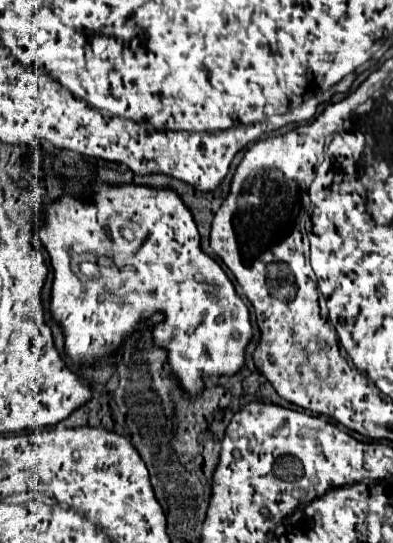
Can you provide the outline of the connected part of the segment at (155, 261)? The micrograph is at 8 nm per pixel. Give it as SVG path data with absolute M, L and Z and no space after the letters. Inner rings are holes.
M97 185L97 189L93 189L97 195L95 195L95 203L83 203L79 199L73 199L73 197L61 197L57 203L49 205L49 209L45 211L45 225L37 231L39 239L43 241L49 257L51 257L51 265L53 265L53 271L55 271L55 279L53 279L53 293L51 293L51 313L55 317L55 321L61 325L63 333L65 333L65 351L67 355L71 355L73 361L79 361L79 363L91 363L99 357L109 357L113 355L121 345L123 345L123 337L127 337L129 333L135 331L135 327L141 323L141 319L147 319L151 317L153 313L161 311L165 315L165 321L159 323L155 329L153 329L153 337L155 337L155 343L161 345L163 349L169 351L169 365L173 369L173 375L179 379L179 383L183 385L183 389L191 395L199 393L203 389L203 379L201 375L233 375L241 369L243 361L245 361L245 347L251 339L251 321L249 321L249 309L247 305L241 301L241 297L235 293L235 287L233 283L229 281L229 277L225 275L225 271L219 267L219 263L205 255L201 251L201 245L199 245L199 231L197 231L197 225L193 221L193 215L191 211L185 207L185 203L179 199L179 195L171 189L151 189L151 187L141 187L141 185ZM89 255L93 255L95 259L99 257L105 257L105 259L111 259L115 265L121 265L121 267L129 267L129 279L119 285L119 287L109 287L109 291L101 289L101 285L97 283L87 283L87 281L81 281L73 271L73 259L87 259Z

